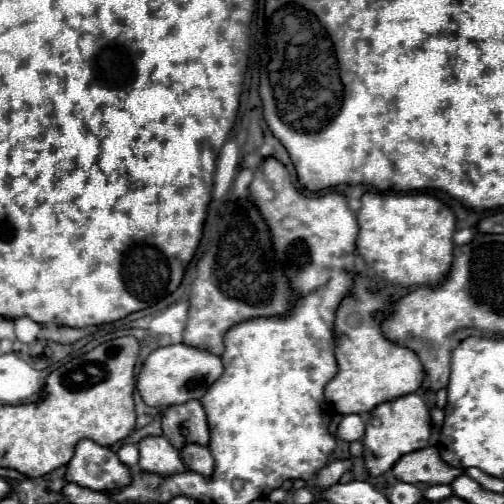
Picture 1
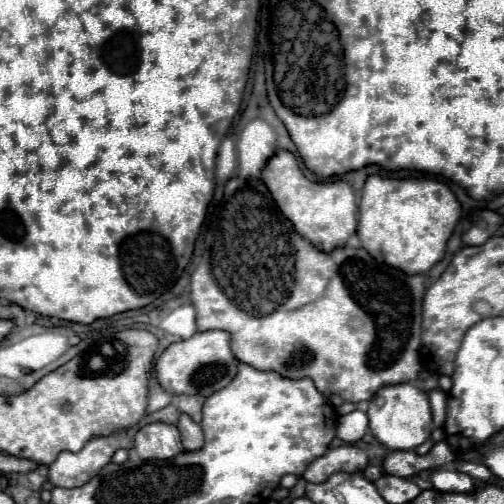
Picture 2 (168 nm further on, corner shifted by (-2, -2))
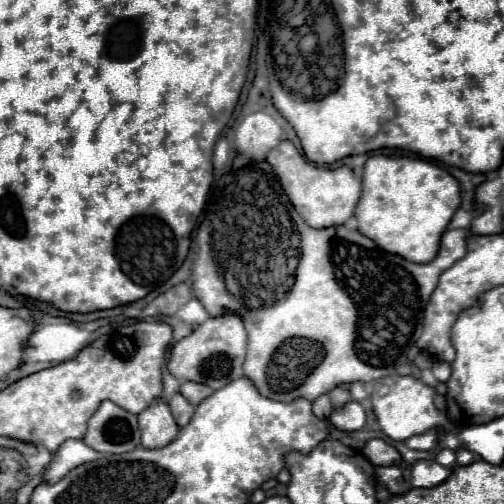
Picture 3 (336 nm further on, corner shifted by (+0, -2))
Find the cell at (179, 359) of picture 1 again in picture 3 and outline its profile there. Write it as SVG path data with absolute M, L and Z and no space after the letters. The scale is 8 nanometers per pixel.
M227 312L219 318L207 318L201 326L197 326L187 338L181 338L173 344L167 370L177 380L191 380L205 384L213 390L223 388L227 382L243 376L243 360L245 360L245 344L247 334L243 328L243 320L237 314Z

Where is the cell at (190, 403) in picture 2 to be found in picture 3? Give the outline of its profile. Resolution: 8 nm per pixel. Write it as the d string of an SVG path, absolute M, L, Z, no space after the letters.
M183 382L181 384L181 396L191 404L191 406L199 406L199 402L207 396L211 396L211 388L209 386L199 386L197 382Z

